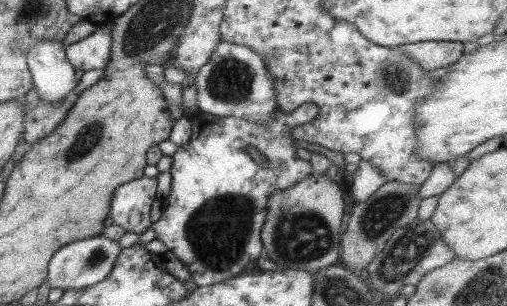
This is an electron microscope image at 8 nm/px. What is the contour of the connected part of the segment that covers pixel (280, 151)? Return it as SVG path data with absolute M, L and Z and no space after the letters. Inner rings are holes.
M306 103L288 114L282 114L277 109L274 116L262 125L234 117L210 116L199 111L188 118L190 139L185 145L178 146L177 151L171 155L170 192L161 199L161 216L151 223L151 228L154 230L155 238L187 267L190 278L198 285L214 285L234 277L241 273L247 263L260 256L260 232L266 217L270 192L290 188L312 172L306 157L294 147L290 130L296 125L314 120L317 114L318 107ZM246 145L254 146L266 159L264 166L260 166L250 158L245 152Z

